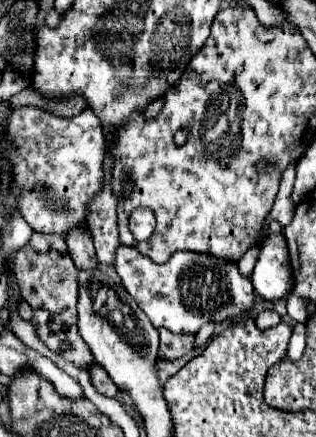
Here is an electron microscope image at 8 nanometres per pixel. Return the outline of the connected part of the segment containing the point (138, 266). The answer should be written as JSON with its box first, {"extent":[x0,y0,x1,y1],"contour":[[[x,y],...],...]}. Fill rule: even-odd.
{"extent":[115,246,255,332],"contour":[[[119,246],[115,270],[153,326],[169,328],[171,332],[197,332],[209,320],[221,322],[225,318],[245,314],[253,306],[255,298],[251,280],[239,274],[237,264],[215,260],[207,254],[175,252],[169,262],[155,264],[135,248]]]}

